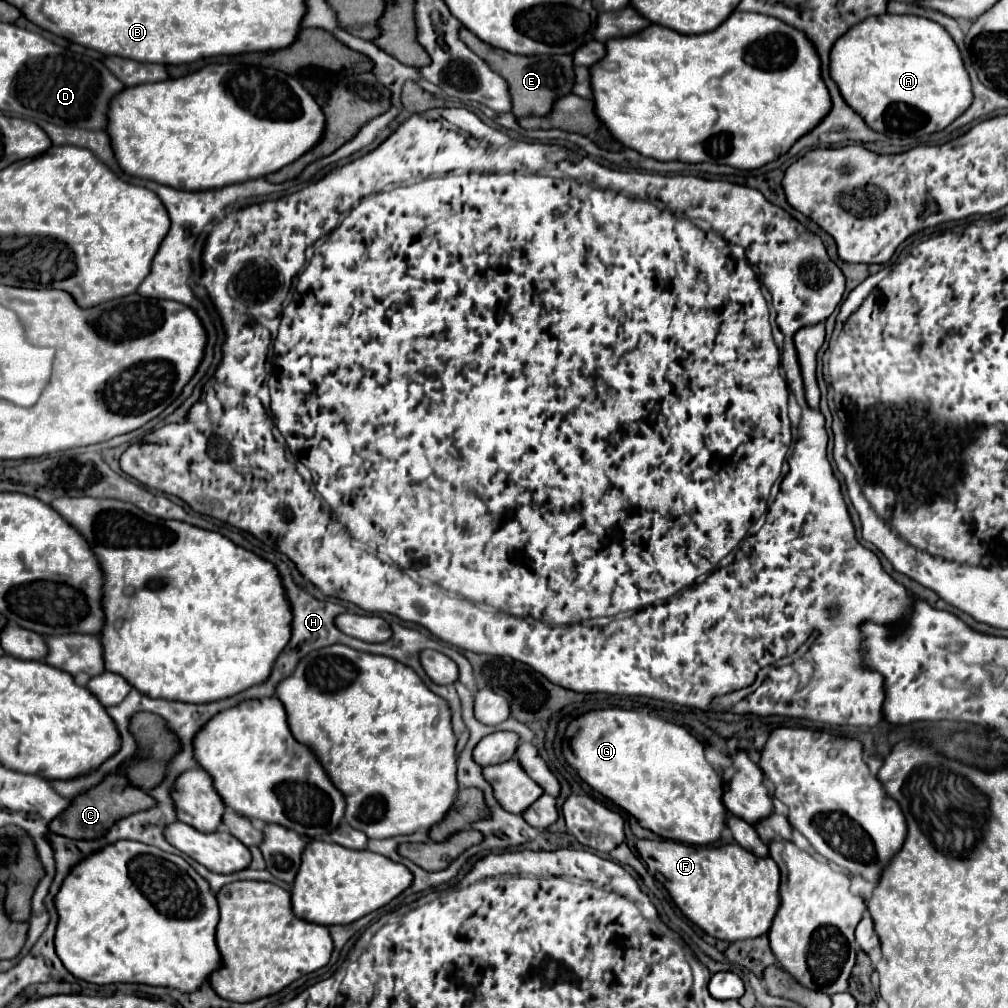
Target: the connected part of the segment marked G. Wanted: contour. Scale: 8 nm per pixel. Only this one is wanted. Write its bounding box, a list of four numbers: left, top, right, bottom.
[570,709,726,846]

